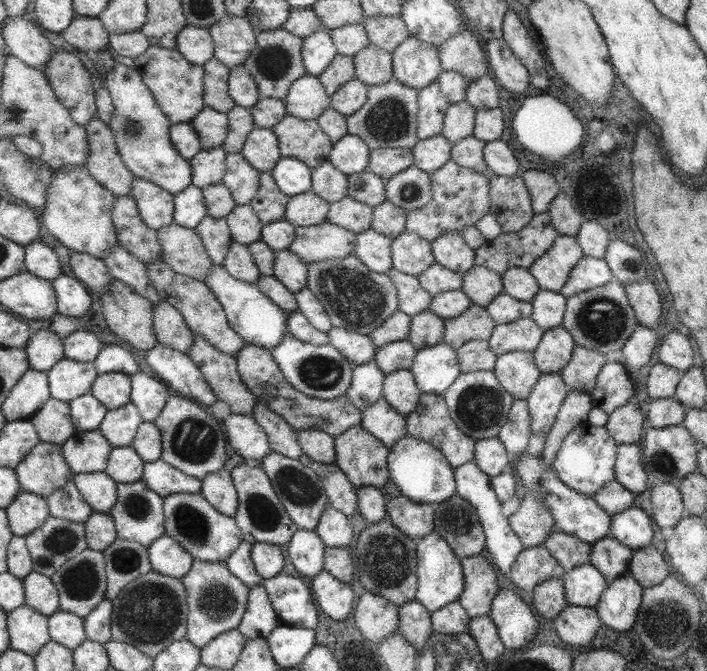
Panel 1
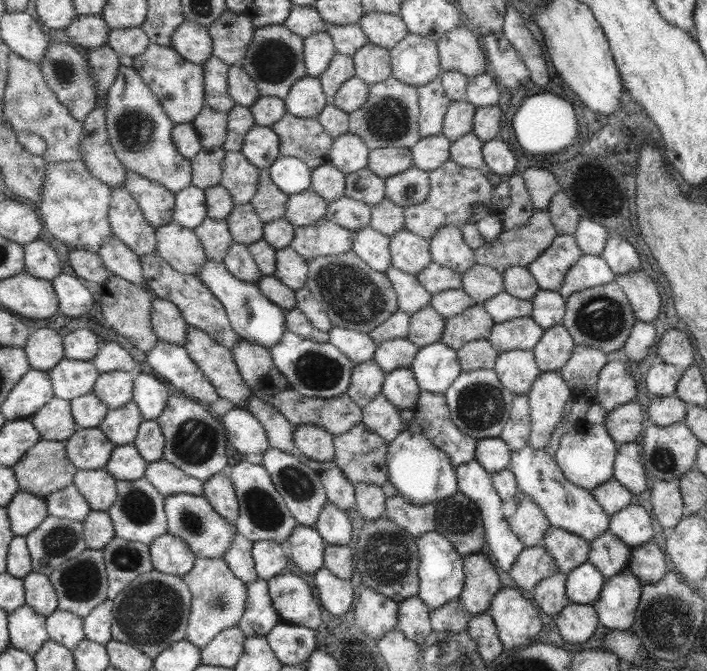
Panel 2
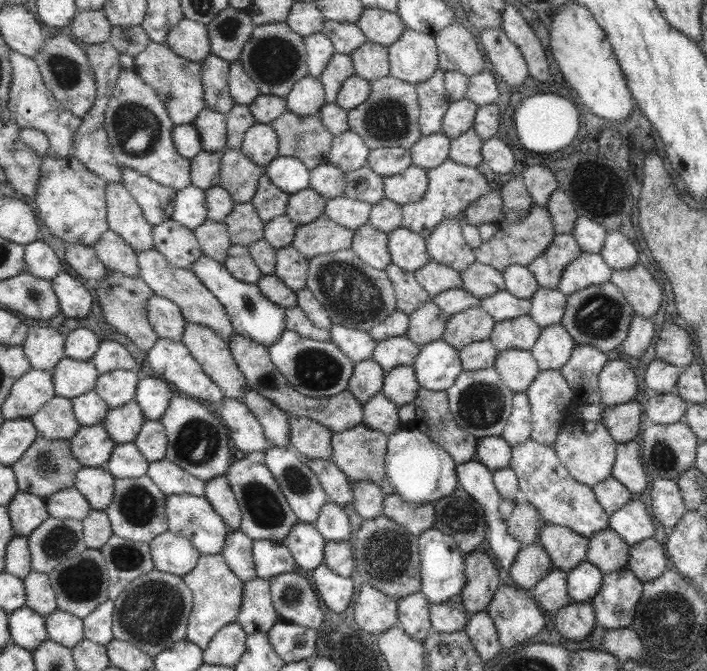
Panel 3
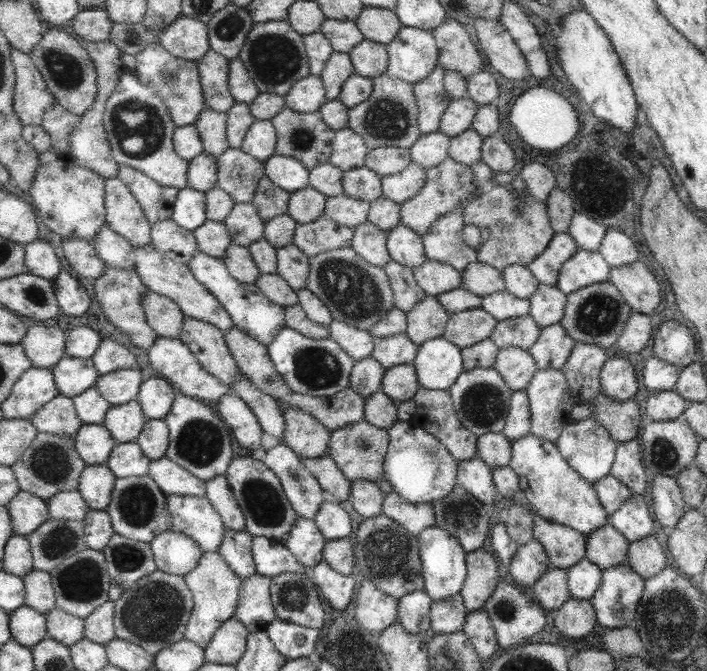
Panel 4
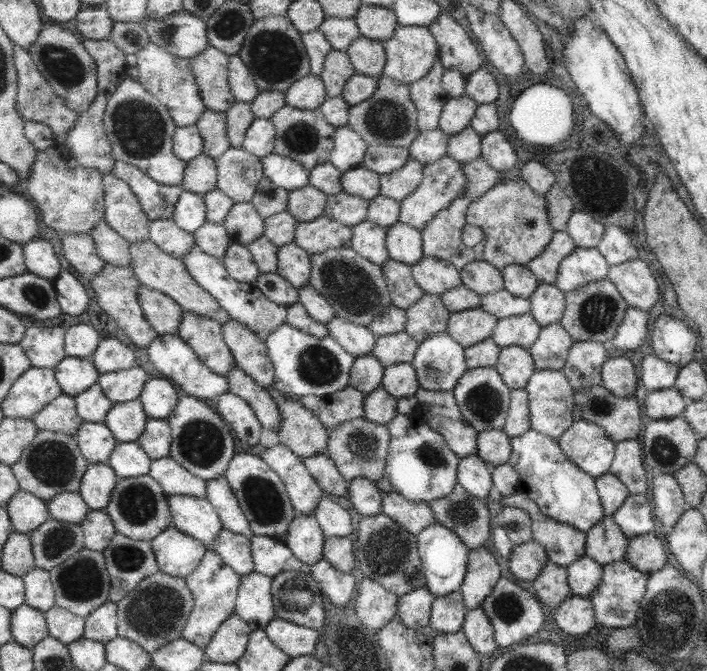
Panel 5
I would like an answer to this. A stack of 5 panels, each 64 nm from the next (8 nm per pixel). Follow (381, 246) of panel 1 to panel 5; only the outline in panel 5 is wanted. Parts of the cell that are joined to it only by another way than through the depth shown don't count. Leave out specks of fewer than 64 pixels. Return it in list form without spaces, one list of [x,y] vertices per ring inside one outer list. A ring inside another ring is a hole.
[[[369,219],[353,227],[352,249],[371,262],[383,266],[390,254],[386,244],[388,229]]]

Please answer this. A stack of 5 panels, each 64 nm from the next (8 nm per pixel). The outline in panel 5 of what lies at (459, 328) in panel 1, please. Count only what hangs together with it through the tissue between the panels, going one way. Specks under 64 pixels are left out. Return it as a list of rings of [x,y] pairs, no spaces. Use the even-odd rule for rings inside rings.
[[[479,308],[452,313],[447,332],[464,347],[475,345],[491,336],[499,319]]]

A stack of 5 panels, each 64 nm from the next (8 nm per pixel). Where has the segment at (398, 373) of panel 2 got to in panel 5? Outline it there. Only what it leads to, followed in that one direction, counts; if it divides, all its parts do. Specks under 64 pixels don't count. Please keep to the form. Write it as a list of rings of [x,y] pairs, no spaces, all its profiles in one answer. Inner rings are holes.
[[[409,362],[387,367],[382,387],[397,399],[416,396],[420,390],[416,368]]]

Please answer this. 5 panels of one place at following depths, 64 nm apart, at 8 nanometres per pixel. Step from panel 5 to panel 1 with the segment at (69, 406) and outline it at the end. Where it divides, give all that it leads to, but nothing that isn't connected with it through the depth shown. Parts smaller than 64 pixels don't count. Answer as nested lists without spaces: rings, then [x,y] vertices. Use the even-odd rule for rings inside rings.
[[[51,398],[30,420],[42,442],[64,444],[76,434],[70,402]]]

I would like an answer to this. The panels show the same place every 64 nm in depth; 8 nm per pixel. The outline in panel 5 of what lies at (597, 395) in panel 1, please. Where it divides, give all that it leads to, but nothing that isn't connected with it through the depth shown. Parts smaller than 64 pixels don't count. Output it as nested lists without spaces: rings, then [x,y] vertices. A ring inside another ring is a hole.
[[[608,358],[600,369],[600,385],[618,398],[633,397],[636,384],[634,367],[627,358]]]

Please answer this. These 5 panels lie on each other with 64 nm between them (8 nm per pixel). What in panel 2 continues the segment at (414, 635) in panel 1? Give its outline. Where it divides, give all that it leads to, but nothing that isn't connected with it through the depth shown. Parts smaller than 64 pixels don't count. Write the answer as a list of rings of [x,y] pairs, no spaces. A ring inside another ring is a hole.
[[[409,597],[400,602],[398,626],[407,638],[413,639],[422,646],[434,631],[432,627],[431,608],[419,597]]]

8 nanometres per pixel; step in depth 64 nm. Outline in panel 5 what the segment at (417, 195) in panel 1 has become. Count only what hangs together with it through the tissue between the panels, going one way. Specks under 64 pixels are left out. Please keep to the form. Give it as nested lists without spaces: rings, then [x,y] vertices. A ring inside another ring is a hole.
[[[411,158],[395,173],[381,175],[381,195],[397,199],[399,202],[404,201],[421,185],[424,178],[424,164]]]

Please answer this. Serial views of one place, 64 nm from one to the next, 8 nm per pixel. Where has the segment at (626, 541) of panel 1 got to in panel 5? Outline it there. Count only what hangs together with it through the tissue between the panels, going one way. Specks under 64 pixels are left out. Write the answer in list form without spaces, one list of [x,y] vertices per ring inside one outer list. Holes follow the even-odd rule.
[[[643,493],[628,495],[612,514],[613,521],[617,523],[625,538],[651,533],[655,529],[651,509]]]

